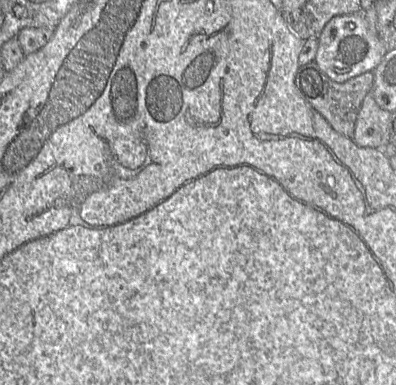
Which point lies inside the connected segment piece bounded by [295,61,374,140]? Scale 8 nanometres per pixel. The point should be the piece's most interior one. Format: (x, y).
(338, 103)

